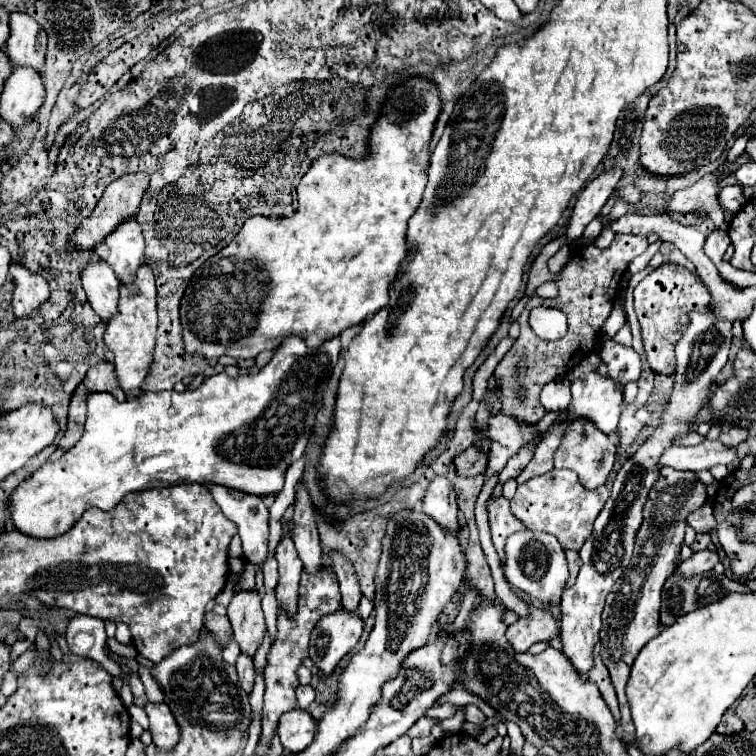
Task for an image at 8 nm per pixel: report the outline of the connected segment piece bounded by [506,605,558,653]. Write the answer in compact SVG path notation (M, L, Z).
M532 607L530 619L518 619L514 625L508 627L506 637L510 645L518 653L526 653L530 645L538 641L548 641L558 631L558 621L550 615L550 611L544 611L544 607Z

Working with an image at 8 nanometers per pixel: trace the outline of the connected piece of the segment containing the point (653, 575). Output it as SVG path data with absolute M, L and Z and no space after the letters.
M662 469L660 477L650 489L650 495L644 505L644 521L636 535L634 555L630 565L622 573L622 577L614 583L606 607L602 611L602 629L600 629L600 643L602 643L602 661L610 671L610 679L618 693L618 703L622 711L622 741L624 745L632 745L636 735L632 727L630 707L626 701L626 683L630 677L630 669L634 659L638 657L640 649L660 633L660 595L664 581L672 575L676 567L676 555L680 553L680 545L684 541L686 517L700 509L706 499L706 485L696 479L692 471L676 471L676 469Z

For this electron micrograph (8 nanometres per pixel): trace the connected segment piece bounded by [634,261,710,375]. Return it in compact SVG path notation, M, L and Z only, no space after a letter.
M662 263L658 269L654 269L648 277L644 277L638 287L634 289L634 305L636 315L642 327L642 339L646 349L646 359L652 367L652 371L662 375L674 373L674 347L680 341L680 335L684 333L684 327L688 325L688 311L704 307L710 307L710 291L702 283L700 275L688 271L686 267L678 263Z

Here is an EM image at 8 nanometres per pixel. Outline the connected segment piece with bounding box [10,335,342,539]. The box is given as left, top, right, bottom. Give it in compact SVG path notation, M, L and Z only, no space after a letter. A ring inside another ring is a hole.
M288 337L276 351L274 351L274 357L272 361L262 367L256 375L240 375L236 379L228 377L226 373L216 373L208 379L204 379L204 383L194 389L194 391L184 391L184 393L178 393L178 391L158 391L158 393L144 393L140 399L132 399L132 401L124 401L124 403L118 403L116 397L112 393L92 393L86 401L88 405L88 419L86 419L86 427L84 427L84 435L82 439L70 449L66 451L60 459L52 461L52 463L44 463L30 479L26 479L14 493L12 493L12 505L10 505L10 511L14 513L14 523L16 523L16 529L24 531L26 535L32 535L32 537L38 537L38 539L50 539L50 537L58 537L58 535L64 535L80 517L84 511L88 511L90 507L98 507L98 509L104 509L104 511L110 511L114 509L120 499L132 491L144 491L144 489L154 489L154 487L170 487L170 485L176 485L176 483L220 483L220 485L226 485L226 487L232 487L232 489L240 489L244 493L252 493L252 495L276 495L282 491L284 487L284 473L286 469L298 461L306 449L306 443L310 439L310 433L312 433L312 425L314 425L314 419L316 419L316 413L320 411L322 407L322 395L324 395L324 389L330 381L330 375L332 375L332 369L338 361L338 355L340 355L340 337L332 337L328 341L324 341L320 347L308 347L304 343L304 339L300 337Z

